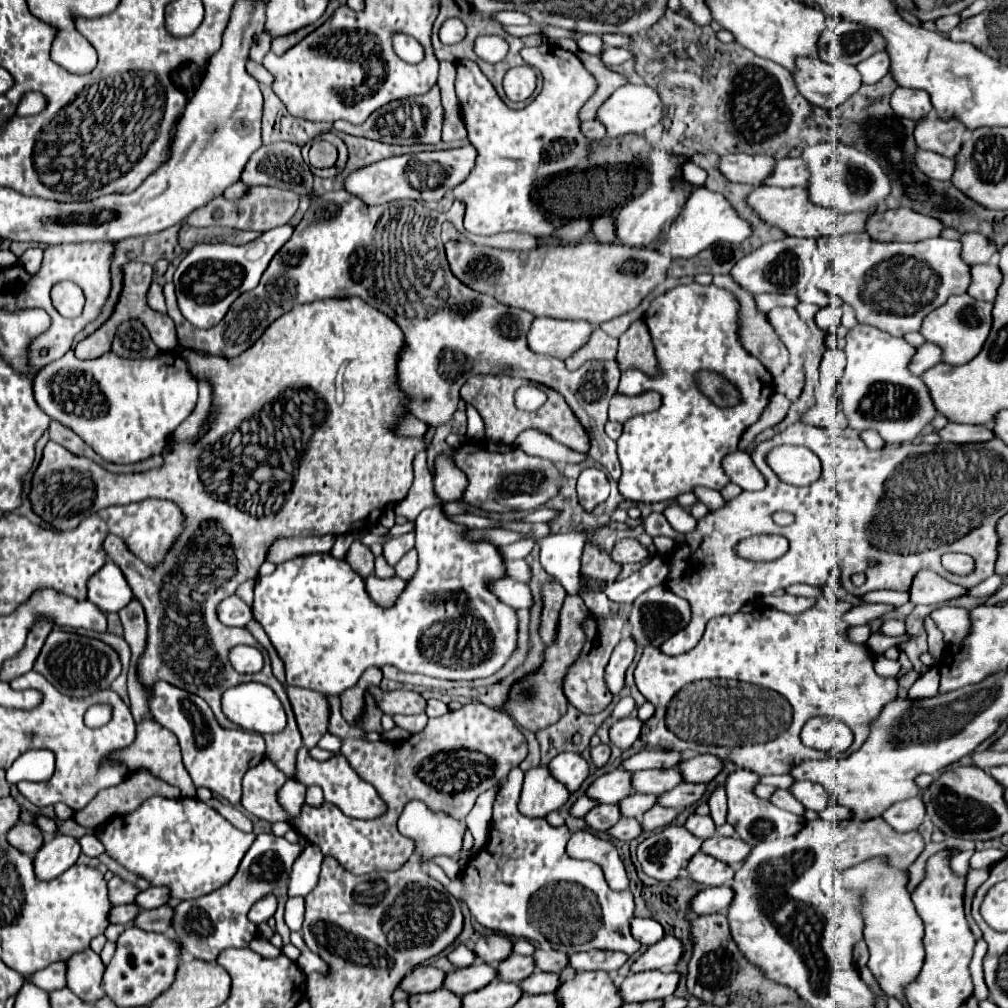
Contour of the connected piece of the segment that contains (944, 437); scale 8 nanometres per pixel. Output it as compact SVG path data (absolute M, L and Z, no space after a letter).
M947 423L939 431L941 441L949 443L983 443L995 437L995 433L983 425L957 425L957 423Z

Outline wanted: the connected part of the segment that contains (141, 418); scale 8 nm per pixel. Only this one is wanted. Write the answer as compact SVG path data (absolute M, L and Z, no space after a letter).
M69 351L35 375L33 391L37 405L51 419L73 429L95 453L111 463L135 463L149 455L163 453L167 447L165 437L169 437L181 421L187 419L197 403L197 381L175 351L161 353L155 359L123 359L115 353L105 353L87 361L77 359L73 351Z

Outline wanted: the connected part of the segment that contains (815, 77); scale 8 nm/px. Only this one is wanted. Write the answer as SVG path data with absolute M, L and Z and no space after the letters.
M799 57L791 75L799 93L809 103L825 109L839 107L861 85L861 77L853 65L829 65L813 57Z

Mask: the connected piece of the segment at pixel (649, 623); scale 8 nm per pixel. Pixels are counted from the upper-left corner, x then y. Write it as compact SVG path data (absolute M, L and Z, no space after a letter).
M657 585L647 589L647 593L641 593L635 603L633 609L629 613L629 625L631 625L631 639L639 645L639 647L647 647L647 645L655 645L659 647L663 641L667 641L671 635L675 635L677 631L681 631L691 619L691 611L689 611L689 603L681 597L675 597L667 585Z

